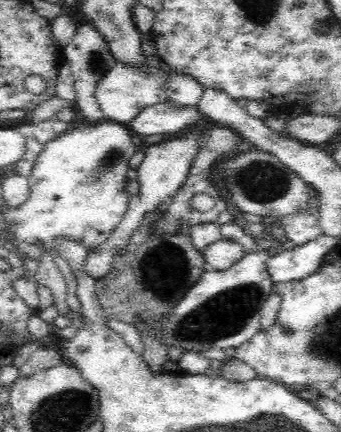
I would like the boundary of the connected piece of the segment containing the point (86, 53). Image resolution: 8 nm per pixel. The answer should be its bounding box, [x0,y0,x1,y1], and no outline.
[63,21,116,124]

